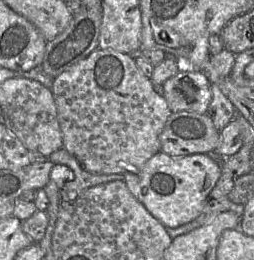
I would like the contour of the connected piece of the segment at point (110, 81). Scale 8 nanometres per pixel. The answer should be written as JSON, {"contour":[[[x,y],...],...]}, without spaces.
{"contour":[[[96,49],[54,79],[52,94],[57,108],[63,148],[82,163],[87,171],[97,174],[136,173],[160,152],[159,137],[172,114],[167,101],[153,88],[131,54]]]}

